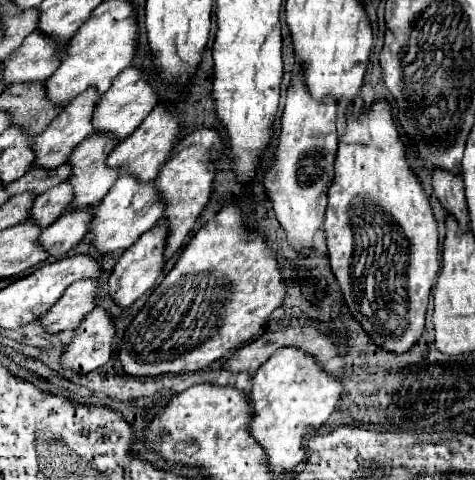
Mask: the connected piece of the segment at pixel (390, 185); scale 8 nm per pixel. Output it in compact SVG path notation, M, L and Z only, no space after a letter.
M386 101L374 103L358 117L348 111L346 135L340 141L334 171L336 175L328 191L328 209L324 221L332 273L340 285L346 307L374 341L374 345L382 351L402 355L410 351L410 347L424 333L428 297L440 269L438 227L426 193L418 183L414 171L406 163L406 151L398 137L396 123Z

